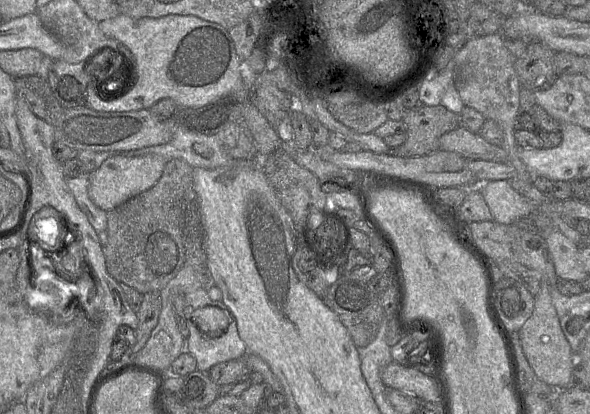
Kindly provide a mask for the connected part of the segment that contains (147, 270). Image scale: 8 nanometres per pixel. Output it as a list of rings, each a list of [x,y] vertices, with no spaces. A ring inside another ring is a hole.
[[[173,159],[165,164],[158,182],[118,207],[107,212],[107,242],[102,246],[106,269],[118,283],[122,282],[141,294],[159,292],[185,264],[182,236],[182,211],[176,209],[183,192],[193,186],[193,167],[183,160]]]

